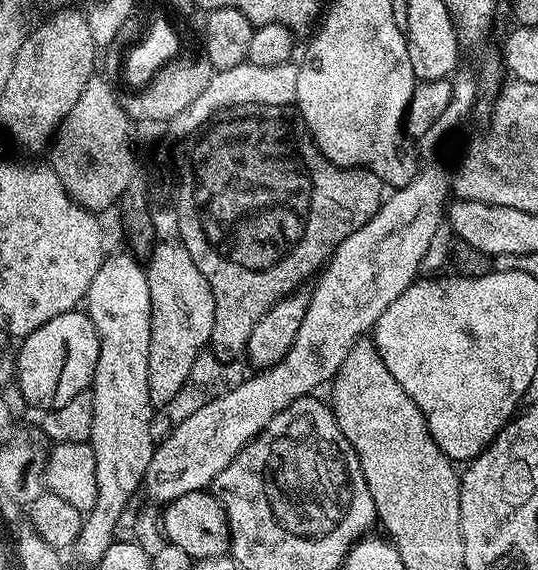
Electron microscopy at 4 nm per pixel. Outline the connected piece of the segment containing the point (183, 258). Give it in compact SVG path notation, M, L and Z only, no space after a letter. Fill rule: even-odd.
M176 239L161 240L153 246L147 258L147 275L149 293L151 294L151 342L147 354L147 394L149 403L154 409L164 409L166 404L179 394L183 382L187 382L187 374L191 374L191 366L195 366L195 358L209 348L211 326L215 326L215 298L211 294L211 286L203 274L199 274L199 266L191 258L191 254Z

